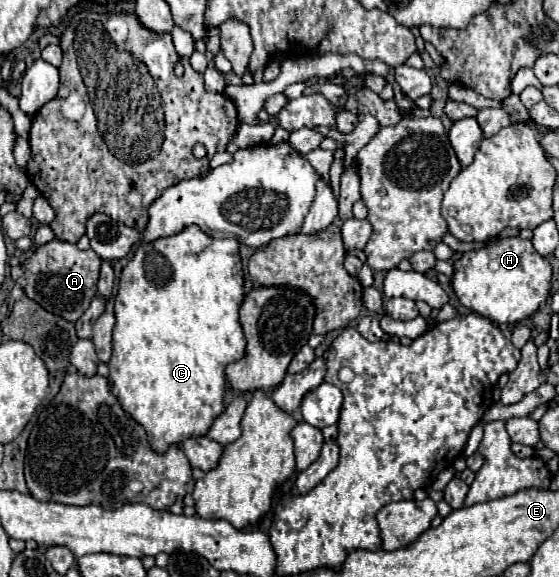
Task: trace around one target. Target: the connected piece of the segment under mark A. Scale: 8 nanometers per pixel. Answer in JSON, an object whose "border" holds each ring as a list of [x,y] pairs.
{"border":[[[55,238],[49,244],[37,246],[37,250],[25,260],[23,290],[31,300],[39,302],[39,306],[43,306],[47,312],[59,314],[69,322],[77,322],[97,292],[95,286],[99,280],[99,264],[101,258],[93,250],[83,252],[77,248],[77,244]]]}

